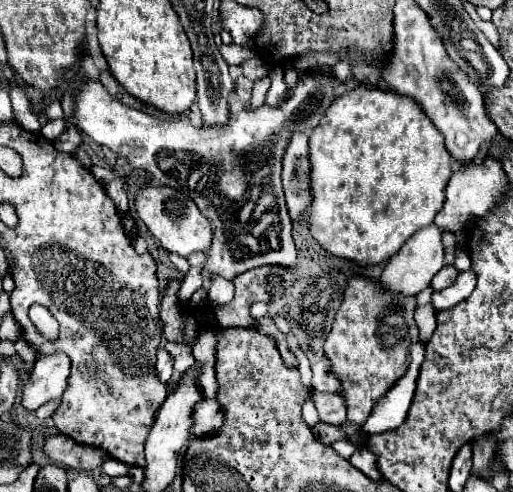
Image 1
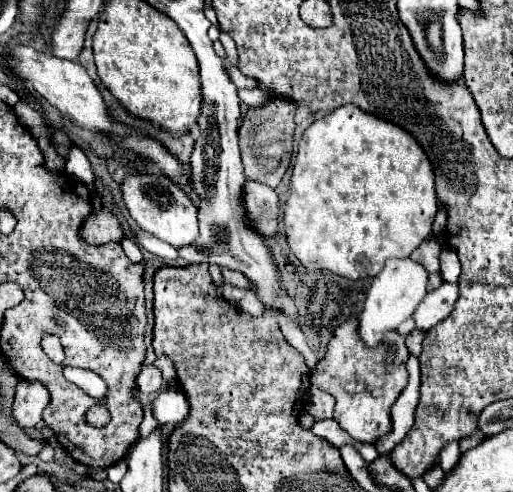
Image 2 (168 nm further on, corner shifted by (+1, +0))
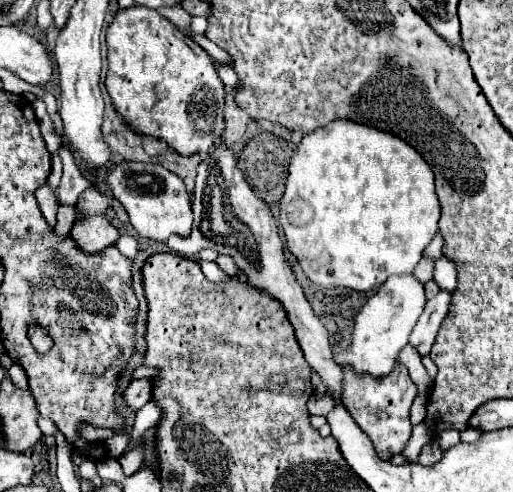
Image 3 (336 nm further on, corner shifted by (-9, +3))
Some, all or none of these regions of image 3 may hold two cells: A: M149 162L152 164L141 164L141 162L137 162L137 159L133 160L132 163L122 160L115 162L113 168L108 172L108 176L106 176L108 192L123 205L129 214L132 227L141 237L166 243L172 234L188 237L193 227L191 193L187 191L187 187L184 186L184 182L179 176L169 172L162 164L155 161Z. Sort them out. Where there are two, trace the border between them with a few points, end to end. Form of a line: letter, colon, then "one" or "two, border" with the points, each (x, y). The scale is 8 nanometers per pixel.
A: one

